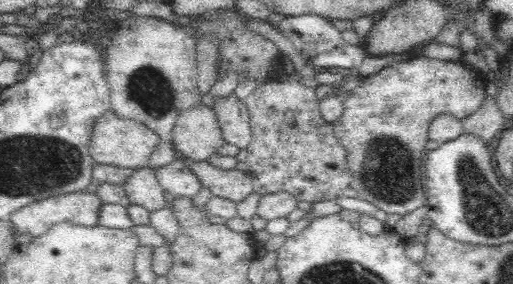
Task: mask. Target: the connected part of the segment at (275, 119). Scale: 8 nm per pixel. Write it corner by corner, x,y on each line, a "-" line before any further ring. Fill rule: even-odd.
280,74
280,76
267,83
262,83
253,90
253,92
245,99
246,107
250,114
250,129
252,130
251,140
246,150
246,169
244,170
249,178
251,178
252,185
254,186
254,193
258,195
276,194
277,192
287,192
295,197
295,200
305,200
305,202
319,202
321,200
336,200
343,191
350,188
353,175
347,168
347,151
339,144
337,137
335,137
335,129
333,123
325,121
321,114
320,101
315,95
315,89
307,87
299,83
297,77
294,75

